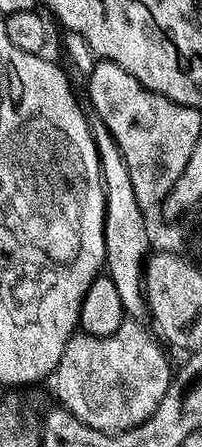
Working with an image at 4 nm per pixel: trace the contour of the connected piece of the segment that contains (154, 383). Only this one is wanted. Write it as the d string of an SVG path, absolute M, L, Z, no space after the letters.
M124 321L121 329L109 337L93 337L82 333L71 336L65 345L65 353L61 353L61 361L54 369L53 380L55 395L59 398L56 400L69 413L73 413L73 417L85 421L85 425L93 425L93 429L128 431L141 425L141 421L148 419L159 408L161 397L165 397L171 384L173 366L163 352L164 344L154 334L151 336L143 326L139 321Z

